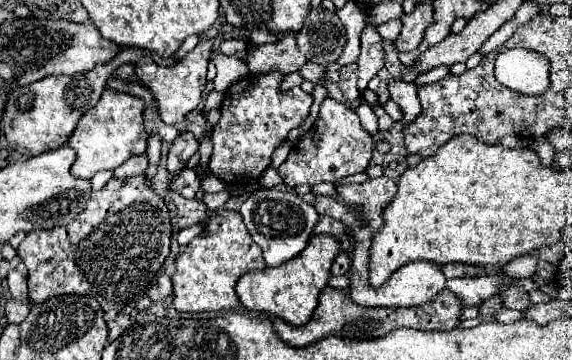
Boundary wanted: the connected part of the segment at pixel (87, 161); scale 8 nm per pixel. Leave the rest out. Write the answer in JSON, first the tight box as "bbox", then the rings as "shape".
{"bbox":[69,88,147,178],"shape":[[[105,88],[103,98],[95,110],[89,110],[79,118],[75,134],[71,134],[69,146],[77,150],[77,160],[71,166],[71,174],[77,178],[93,178],[99,170],[115,170],[127,158],[143,154],[147,150],[147,130],[143,124],[143,100]]]}

